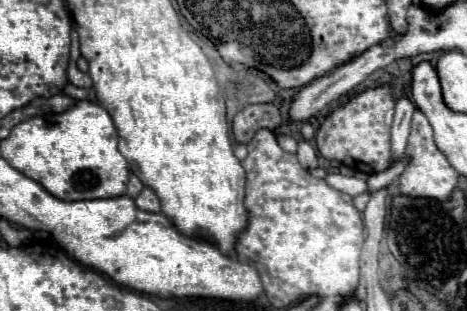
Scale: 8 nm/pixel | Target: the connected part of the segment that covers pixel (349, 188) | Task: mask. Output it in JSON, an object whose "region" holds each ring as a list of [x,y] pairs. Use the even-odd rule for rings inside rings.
{"region":[[[327,174],[327,184],[343,194],[349,194],[349,196],[357,196],[361,192],[367,190],[367,184],[365,180],[359,180],[359,178],[353,178],[353,176],[343,176],[343,174]]]}

